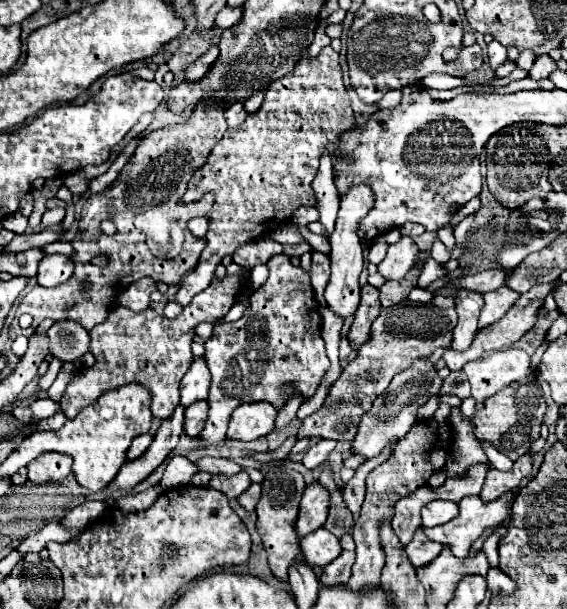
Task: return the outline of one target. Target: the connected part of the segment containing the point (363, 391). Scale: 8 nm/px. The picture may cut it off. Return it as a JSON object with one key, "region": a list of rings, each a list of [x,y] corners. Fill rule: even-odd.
{"region":[[[435,296],[431,304],[403,300],[397,306],[383,308],[379,318],[373,322],[371,340],[341,372],[341,378],[333,384],[323,408],[303,420],[299,438],[319,436],[331,440],[353,440],[363,414],[367,414],[375,398],[387,390],[391,378],[411,366],[413,358],[431,356],[437,348],[449,344],[449,338],[457,324],[455,302],[457,300],[453,296]]]}

